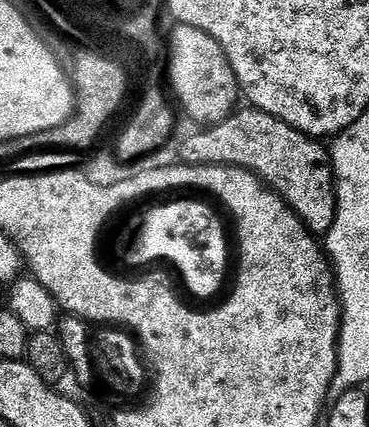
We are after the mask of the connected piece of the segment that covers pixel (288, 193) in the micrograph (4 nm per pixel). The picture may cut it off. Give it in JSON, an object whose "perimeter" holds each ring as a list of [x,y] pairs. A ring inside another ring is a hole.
{"perimeter":[[[251,108],[237,109],[224,122],[217,126],[200,128],[180,146],[179,161],[186,166],[240,166],[264,181],[292,211],[303,220],[304,227],[313,236],[327,235],[336,215],[336,181],[332,176],[332,160],[327,149],[319,141],[307,134],[290,128],[282,120],[261,110]]]}

